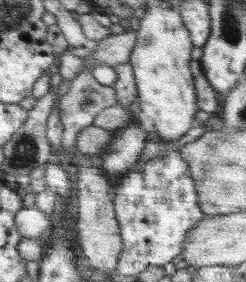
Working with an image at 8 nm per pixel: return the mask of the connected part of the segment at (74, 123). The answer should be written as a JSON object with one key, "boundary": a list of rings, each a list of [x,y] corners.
{"boundary":[[[81,71],[76,78],[70,80],[68,93],[59,99],[58,109],[63,125],[62,154],[55,158],[73,157],[78,132],[89,126],[101,111],[116,103],[118,96],[114,85],[100,84],[92,72]]]}

